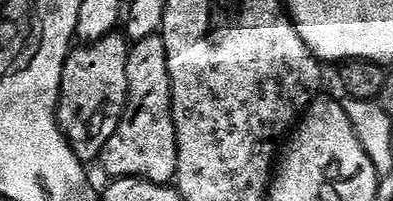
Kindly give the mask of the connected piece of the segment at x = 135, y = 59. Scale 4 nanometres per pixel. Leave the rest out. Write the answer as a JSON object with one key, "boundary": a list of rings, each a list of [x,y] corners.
{"boundary":[[[161,35],[140,39],[130,45],[128,55],[128,87],[126,110],[122,112],[122,121],[116,127],[112,139],[104,147],[100,165],[106,168],[107,178],[139,177],[157,185],[170,185],[178,176],[178,144],[176,127],[172,119],[172,83],[168,71],[168,51],[164,47]]]}

